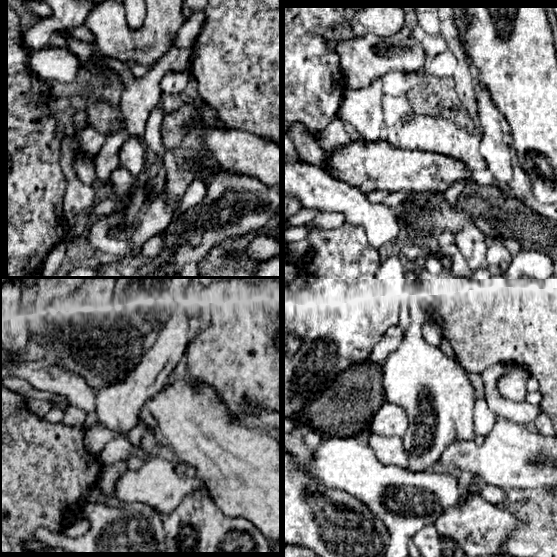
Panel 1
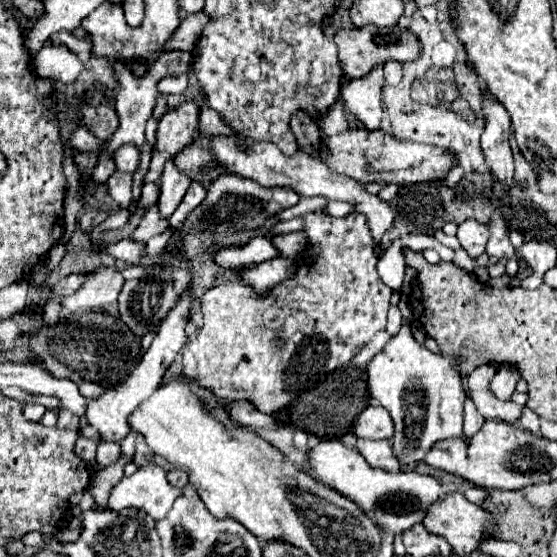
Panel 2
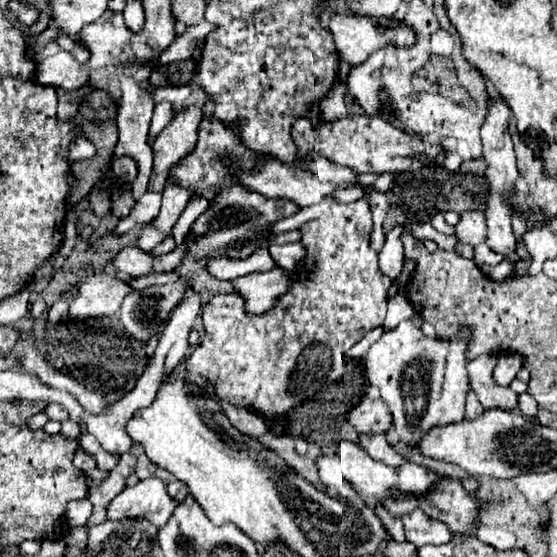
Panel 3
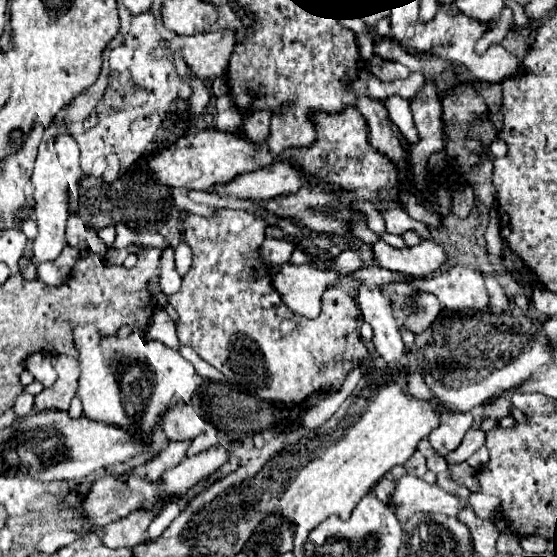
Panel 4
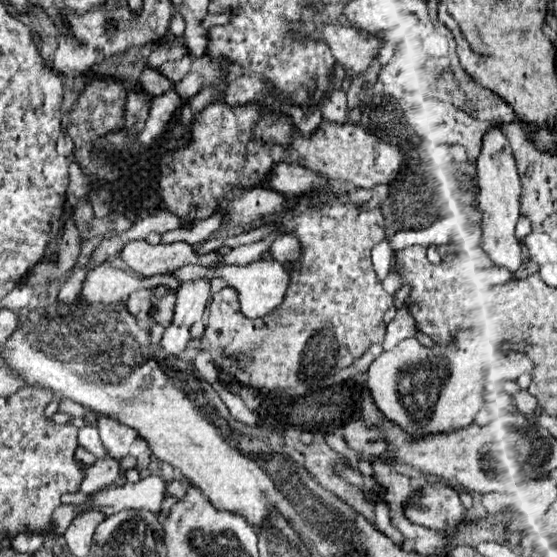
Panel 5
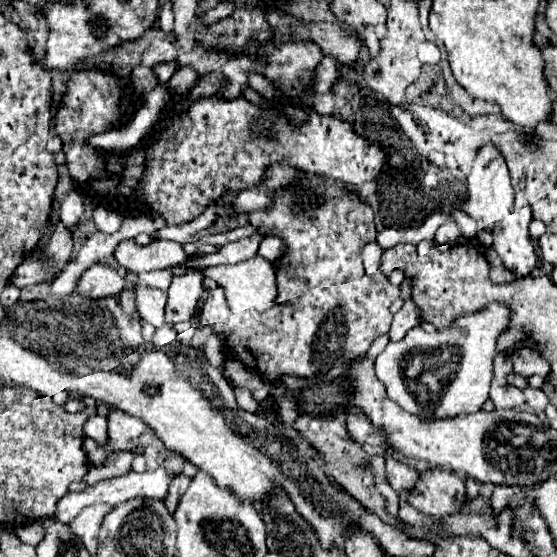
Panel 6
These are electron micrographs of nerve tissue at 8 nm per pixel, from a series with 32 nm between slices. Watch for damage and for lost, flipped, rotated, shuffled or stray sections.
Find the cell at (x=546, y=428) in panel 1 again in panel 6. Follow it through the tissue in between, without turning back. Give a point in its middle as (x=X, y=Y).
(x=537, y=401)

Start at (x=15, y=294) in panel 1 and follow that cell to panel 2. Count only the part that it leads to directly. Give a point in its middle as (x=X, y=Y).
(x=10, y=301)

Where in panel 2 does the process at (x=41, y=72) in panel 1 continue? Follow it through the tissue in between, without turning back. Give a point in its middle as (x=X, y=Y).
(x=57, y=63)

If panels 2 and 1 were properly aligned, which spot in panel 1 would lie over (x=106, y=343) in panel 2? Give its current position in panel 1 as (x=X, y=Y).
(x=114, y=337)

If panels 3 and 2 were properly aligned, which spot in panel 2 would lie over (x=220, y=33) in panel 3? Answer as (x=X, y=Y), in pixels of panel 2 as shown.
(x=220, y=23)

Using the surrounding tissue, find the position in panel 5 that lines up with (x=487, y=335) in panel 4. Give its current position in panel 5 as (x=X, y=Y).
(x=76, y=333)

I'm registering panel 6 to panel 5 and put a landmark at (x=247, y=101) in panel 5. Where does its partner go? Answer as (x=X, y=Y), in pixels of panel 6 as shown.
(x=236, y=100)

